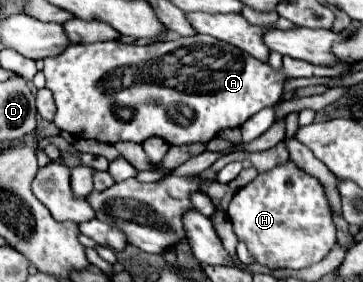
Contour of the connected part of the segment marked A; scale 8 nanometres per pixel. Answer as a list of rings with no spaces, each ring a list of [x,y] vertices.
[[[197,34],[191,38],[175,38],[167,42],[153,42],[147,46],[119,42],[67,44],[61,54],[49,56],[43,62],[43,74],[47,80],[45,86],[53,92],[57,104],[57,114],[53,120],[55,126],[59,130],[71,132],[77,138],[93,138],[105,144],[115,144],[119,140],[145,142],[151,136],[159,136],[170,145],[197,142],[207,144],[221,130],[237,128],[261,108],[273,106],[281,98],[285,78],[343,74],[343,70],[313,66],[290,56],[283,57],[283,68],[275,72],[269,64],[263,64],[257,58],[241,52],[239,48],[205,34]]]

